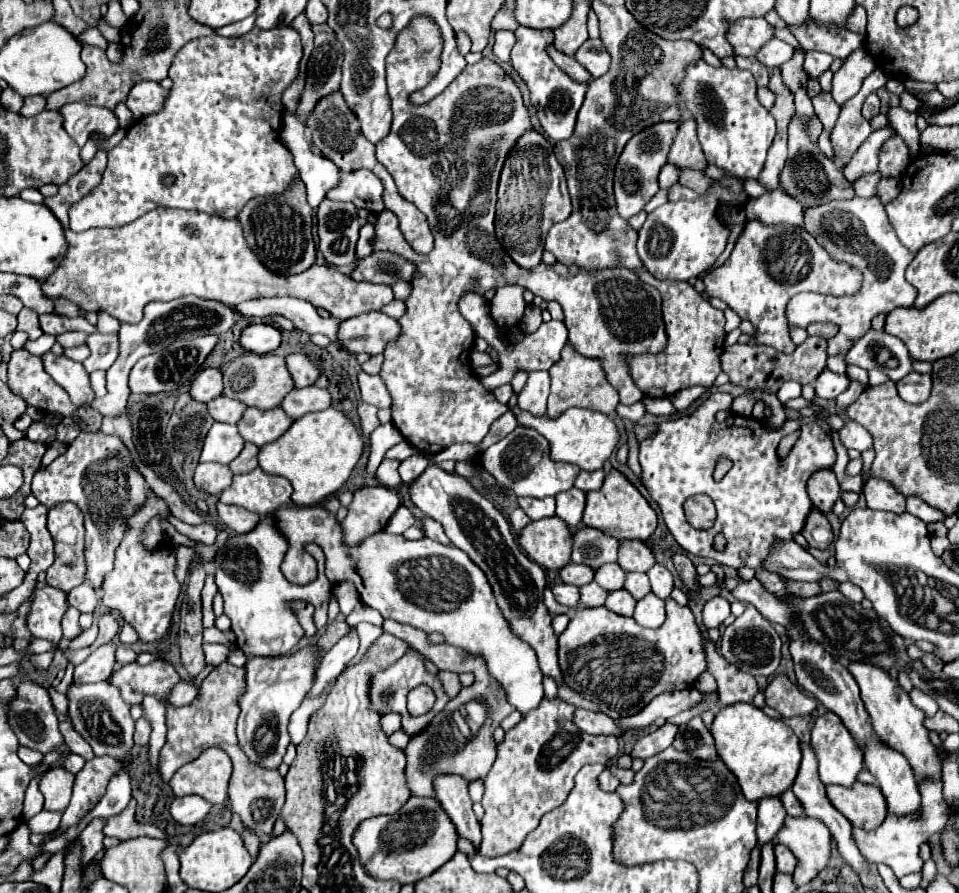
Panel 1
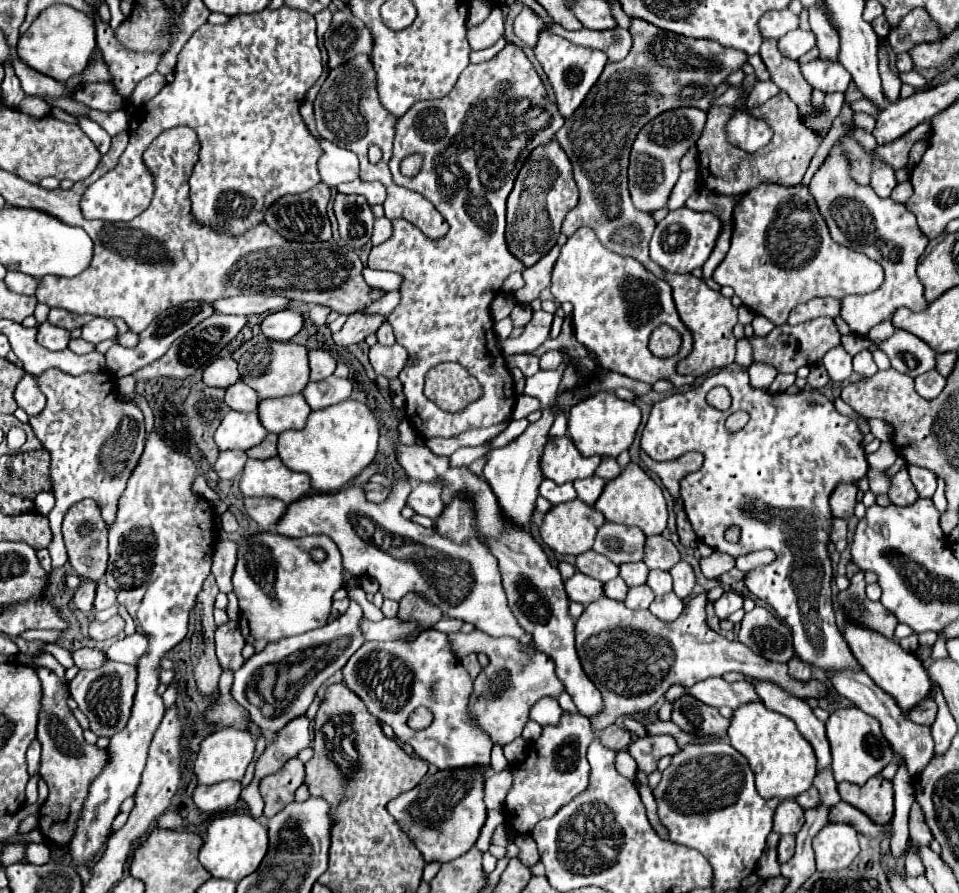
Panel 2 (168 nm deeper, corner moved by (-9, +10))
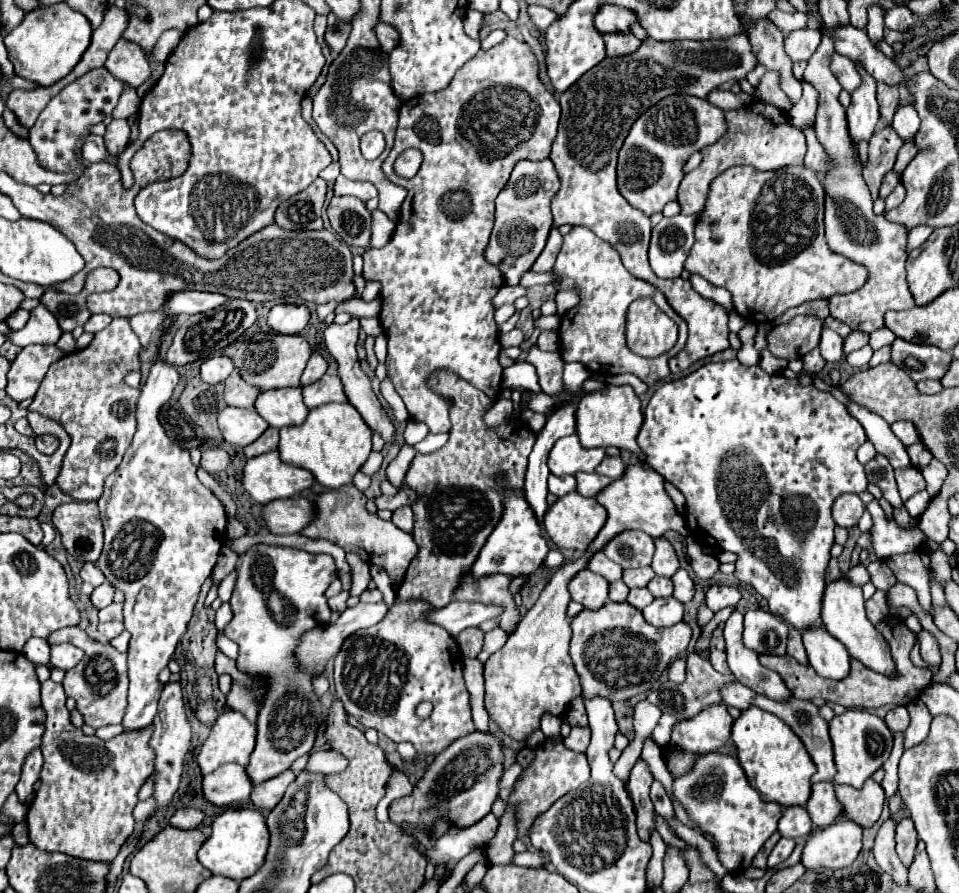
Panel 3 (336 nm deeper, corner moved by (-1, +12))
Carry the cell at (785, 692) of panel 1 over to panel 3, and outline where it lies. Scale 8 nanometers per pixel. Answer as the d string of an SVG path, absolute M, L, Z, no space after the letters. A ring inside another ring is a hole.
M789 630L789 640L787 640L787 654L793 656L799 664L807 664L807 652L805 652L805 646L803 646L803 640L801 640L801 632L797 630Z

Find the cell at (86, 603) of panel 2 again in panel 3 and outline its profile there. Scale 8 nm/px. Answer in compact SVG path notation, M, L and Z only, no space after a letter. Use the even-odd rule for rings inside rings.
M87 562L87 564L81 568L79 576L81 576L83 582L87 582L87 584L91 584L91 586L99 586L99 584L105 582L105 576L101 574L101 570L99 570L95 564L91 564L91 562Z

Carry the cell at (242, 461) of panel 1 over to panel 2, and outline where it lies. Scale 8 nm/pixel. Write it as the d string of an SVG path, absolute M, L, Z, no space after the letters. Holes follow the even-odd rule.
M267 434L265 442L253 446L253 450L247 450L247 456L249 458L273 458L277 456L277 434Z

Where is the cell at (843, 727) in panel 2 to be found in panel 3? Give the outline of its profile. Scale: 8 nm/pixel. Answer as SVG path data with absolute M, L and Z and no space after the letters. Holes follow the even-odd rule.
M849 708L843 714L835 716L829 722L829 736L833 742L835 766L837 766L837 774L833 782L847 784L853 788L861 788L863 782L883 766L883 762L889 758L893 748L893 734L885 726L885 722L879 716L869 714L867 710L861 708Z

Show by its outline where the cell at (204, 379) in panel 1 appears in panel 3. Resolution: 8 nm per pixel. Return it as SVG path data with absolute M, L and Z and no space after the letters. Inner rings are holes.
M213 356L201 364L201 380L207 384L225 382L227 376L233 372L233 362L227 356Z

